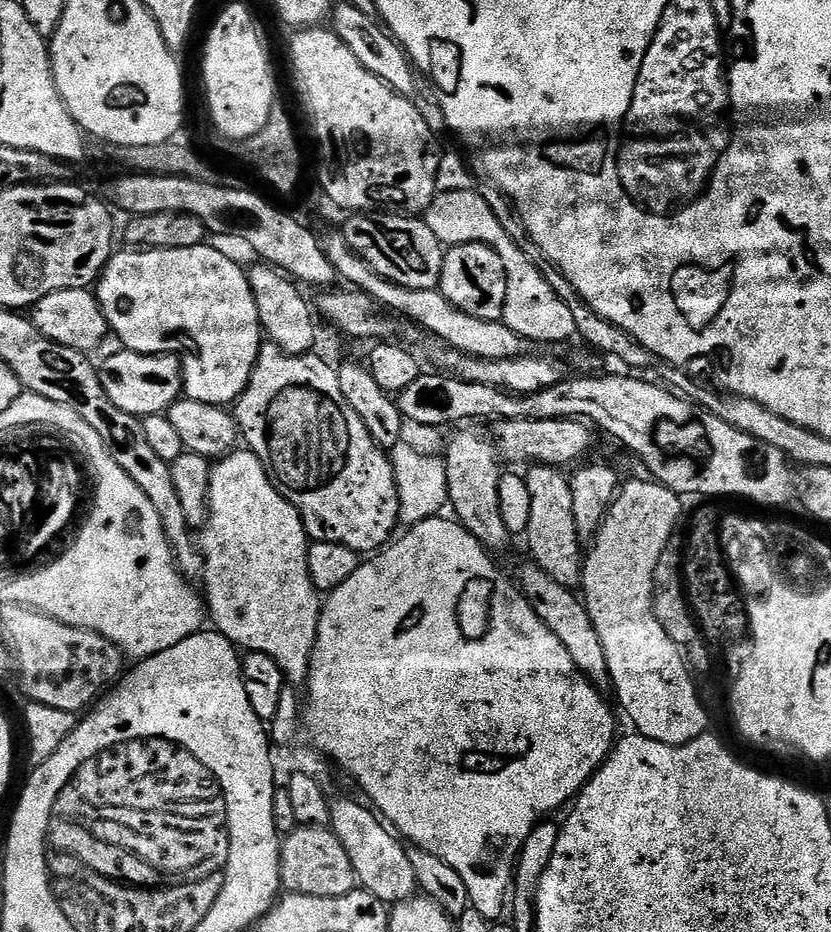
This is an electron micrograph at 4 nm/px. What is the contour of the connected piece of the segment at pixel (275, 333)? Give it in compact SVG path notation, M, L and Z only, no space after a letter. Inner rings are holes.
M256 262L253 268L247 269L247 273L258 306L260 327L266 333L267 339L291 356L309 355L315 349L312 347L316 344L317 317L314 315L313 305L311 308L307 298L300 293L301 285L280 269L263 262Z

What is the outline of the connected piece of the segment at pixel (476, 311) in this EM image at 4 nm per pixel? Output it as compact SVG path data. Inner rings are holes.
M454 245L444 254L440 293L458 310L474 314L474 318L503 320L503 307L506 303L506 269L498 254L488 245Z

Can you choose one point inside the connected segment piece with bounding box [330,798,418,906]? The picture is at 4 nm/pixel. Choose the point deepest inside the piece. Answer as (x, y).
(381, 862)

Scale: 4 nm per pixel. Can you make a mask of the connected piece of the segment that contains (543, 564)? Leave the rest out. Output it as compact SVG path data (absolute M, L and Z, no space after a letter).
M533 464L527 469L526 479L530 486L530 526L526 533L528 552L531 563L537 564L558 586L566 586L573 590L581 587L584 579L585 549L578 538L578 529L574 523L574 498L570 495L570 479L563 476L559 467L551 464Z

